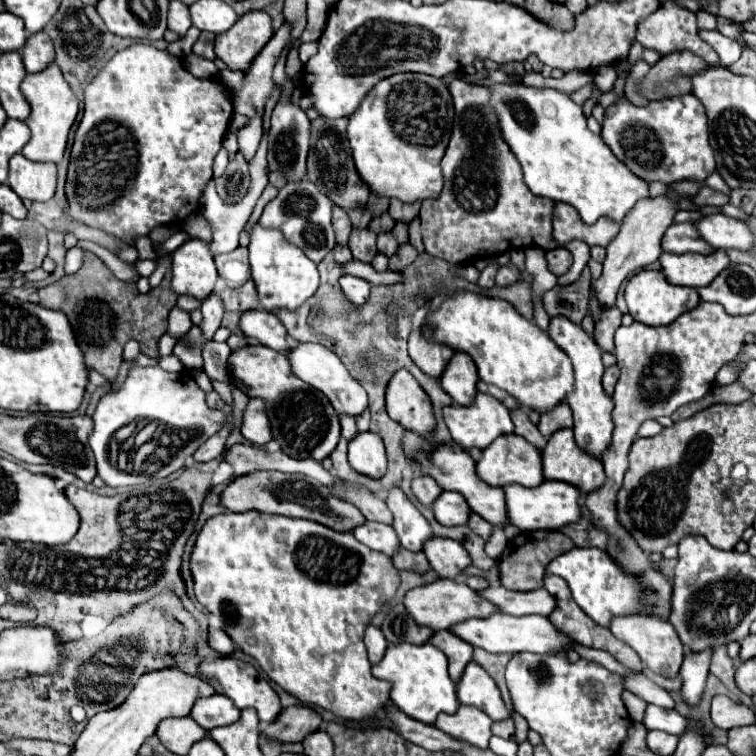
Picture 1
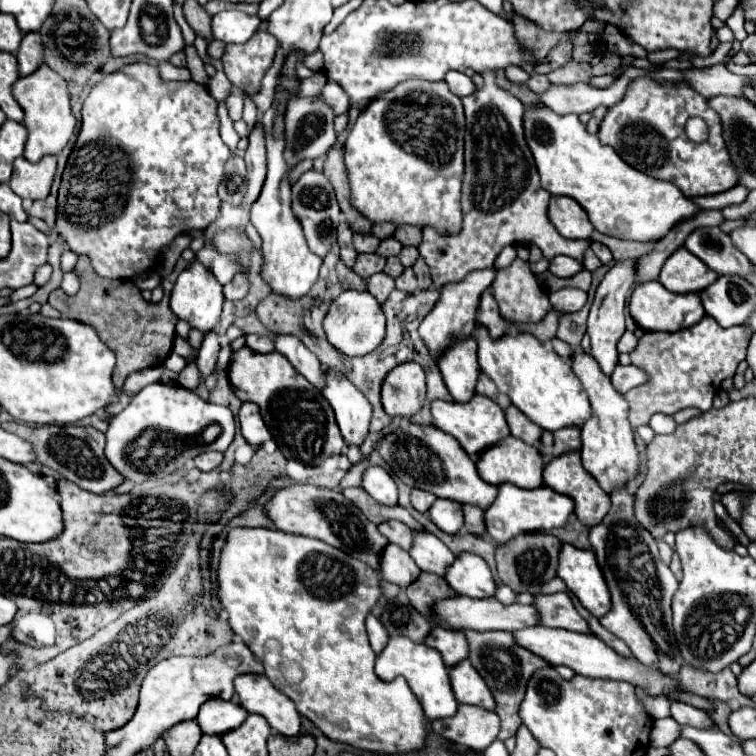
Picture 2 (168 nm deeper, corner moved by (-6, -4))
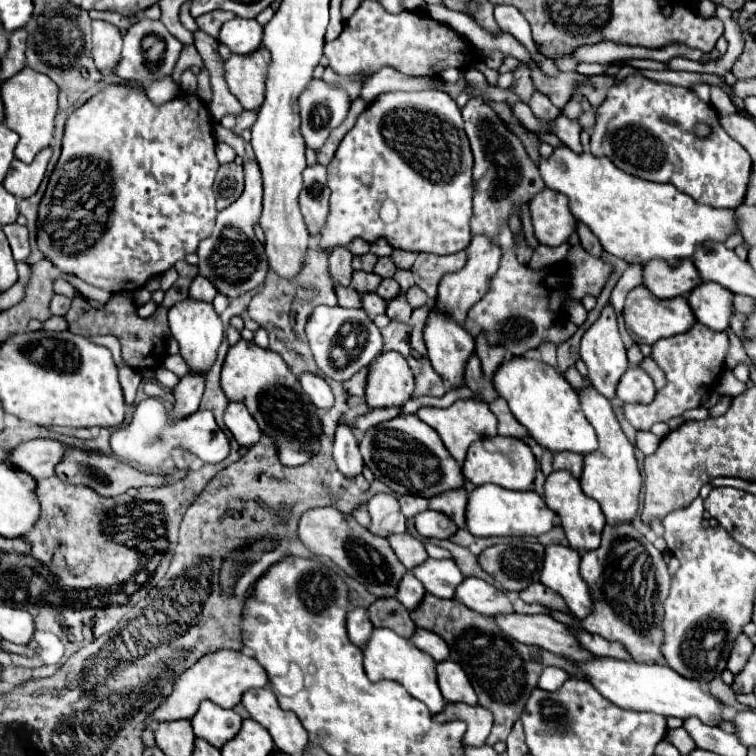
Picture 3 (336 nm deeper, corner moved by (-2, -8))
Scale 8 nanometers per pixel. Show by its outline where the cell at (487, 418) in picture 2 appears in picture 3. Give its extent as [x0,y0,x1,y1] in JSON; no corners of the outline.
[417,399,497,465]

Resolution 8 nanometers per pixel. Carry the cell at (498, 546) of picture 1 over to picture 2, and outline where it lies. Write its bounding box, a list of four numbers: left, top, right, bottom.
[485,483,573,543]

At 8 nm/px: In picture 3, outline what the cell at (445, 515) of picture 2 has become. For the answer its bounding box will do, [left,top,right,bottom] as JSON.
[413,509,457,539]

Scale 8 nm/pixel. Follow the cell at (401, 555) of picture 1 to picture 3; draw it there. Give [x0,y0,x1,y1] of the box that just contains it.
[409,593,581,745]

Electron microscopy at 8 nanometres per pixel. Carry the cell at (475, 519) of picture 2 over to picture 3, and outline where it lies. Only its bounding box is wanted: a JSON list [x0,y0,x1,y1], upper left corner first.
[429,489,467,527]

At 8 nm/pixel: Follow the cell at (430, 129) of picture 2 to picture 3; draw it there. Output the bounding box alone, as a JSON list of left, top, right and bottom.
[321,91,473,255]

